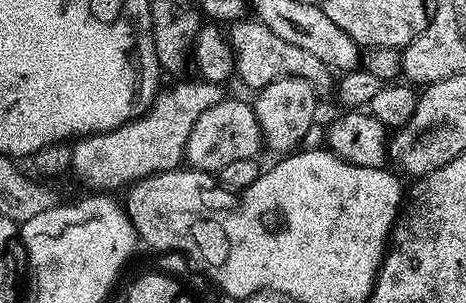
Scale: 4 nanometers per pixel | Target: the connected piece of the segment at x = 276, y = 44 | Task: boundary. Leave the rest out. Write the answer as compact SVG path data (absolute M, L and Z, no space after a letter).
M244 19L234 22L229 29L229 40L234 72L251 91L258 91L261 87L273 83L273 79L282 77L305 79L316 91L323 91L330 85L332 88L332 70L328 69L325 63L321 63L321 59L316 59L310 51L305 51L302 47L293 47L293 43L285 43L285 39L273 35L273 31L269 31L269 27L265 27L259 21Z

